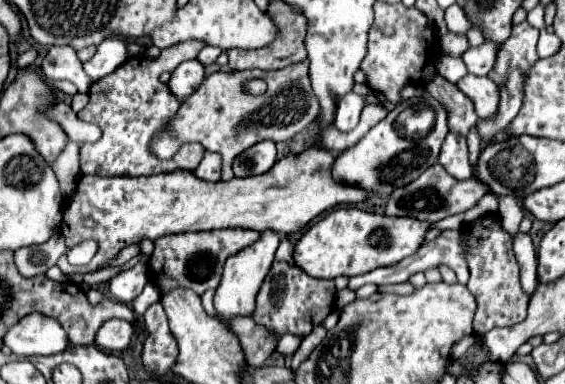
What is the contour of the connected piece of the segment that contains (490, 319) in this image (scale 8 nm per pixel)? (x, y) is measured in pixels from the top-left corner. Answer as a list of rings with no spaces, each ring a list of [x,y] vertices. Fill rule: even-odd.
[[[483,214],[473,222],[465,222],[461,228],[461,242],[465,244],[467,252],[465,252],[465,260],[469,264],[469,282],[467,288],[469,292],[475,296],[477,300],[477,312],[475,312],[475,322],[473,322],[473,332],[477,336],[483,336],[483,332],[489,332],[491,328],[497,326],[515,326],[519,322],[525,320],[527,316],[527,304],[529,304],[529,294],[521,288],[521,280],[519,280],[519,262],[515,258],[513,252],[513,238],[511,234],[507,234],[501,226],[501,218],[499,214]]]

